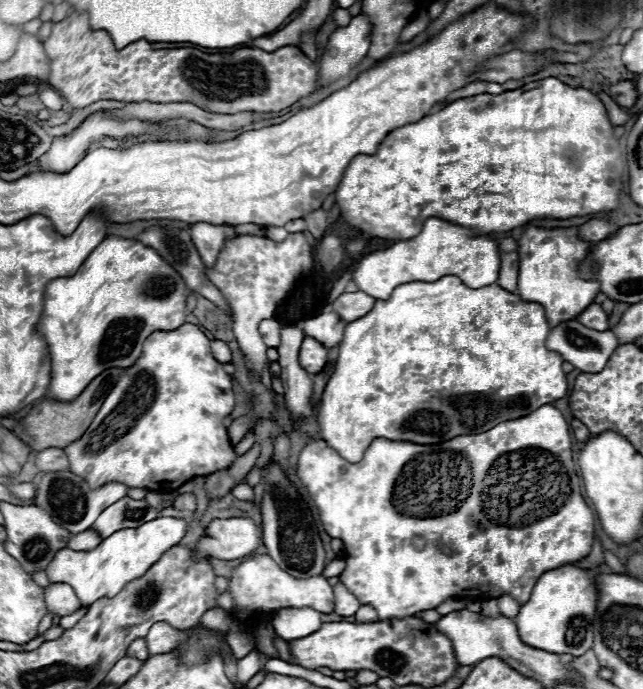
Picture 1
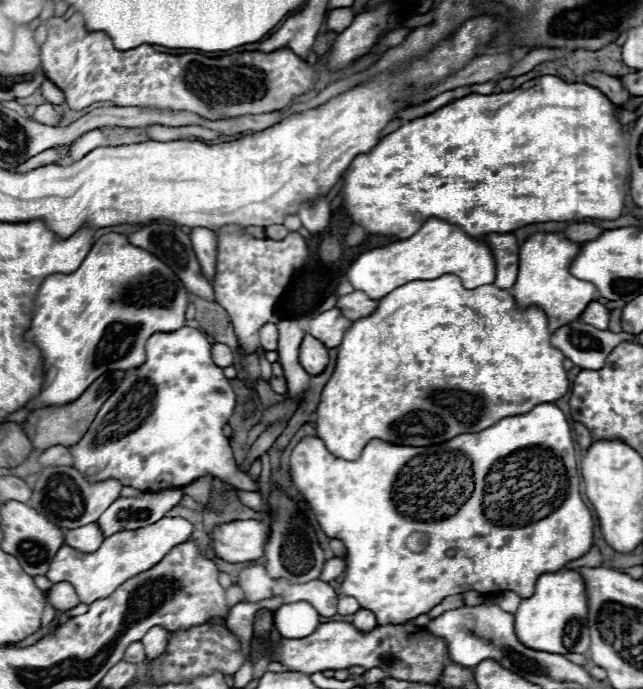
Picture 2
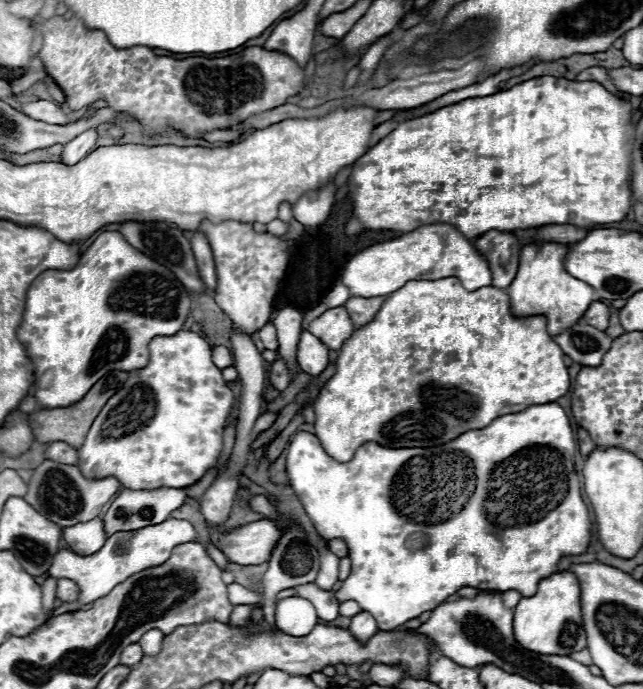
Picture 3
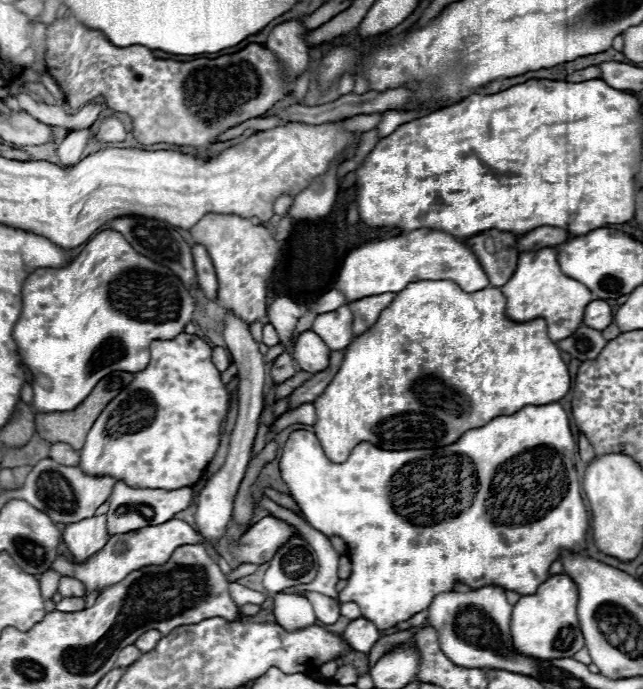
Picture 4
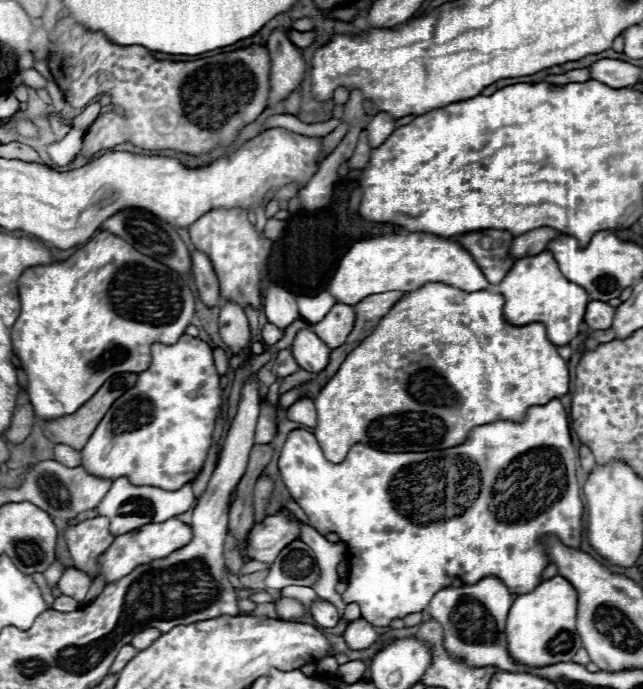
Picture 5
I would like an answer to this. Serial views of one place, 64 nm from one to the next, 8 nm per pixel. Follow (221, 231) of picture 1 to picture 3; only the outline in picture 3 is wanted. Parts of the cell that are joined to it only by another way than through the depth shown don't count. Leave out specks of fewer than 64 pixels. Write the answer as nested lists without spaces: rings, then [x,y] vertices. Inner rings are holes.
[[[194,232],[190,242],[192,242],[192,250],[194,250],[194,256],[196,256],[196,262],[198,262],[200,276],[204,280],[204,284],[210,290],[214,290],[216,288],[216,268],[214,268],[214,256],[212,256],[210,242],[202,232]]]

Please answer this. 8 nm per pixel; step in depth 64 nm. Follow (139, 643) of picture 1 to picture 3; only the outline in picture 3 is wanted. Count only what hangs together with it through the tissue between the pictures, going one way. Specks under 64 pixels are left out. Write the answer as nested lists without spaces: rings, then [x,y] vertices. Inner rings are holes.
[[[130,644],[130,646],[124,648],[124,652],[122,652],[122,656],[120,656],[120,664],[132,666],[132,664],[138,664],[142,658],[144,658],[142,648],[140,648],[138,644]]]

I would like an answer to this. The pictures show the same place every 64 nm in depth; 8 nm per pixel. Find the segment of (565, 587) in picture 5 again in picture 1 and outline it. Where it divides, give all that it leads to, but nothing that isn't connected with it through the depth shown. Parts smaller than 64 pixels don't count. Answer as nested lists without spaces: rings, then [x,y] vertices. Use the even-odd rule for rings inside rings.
[[[566,564],[556,570],[548,570],[536,582],[530,600],[520,608],[516,616],[516,626],[520,638],[532,648],[546,650],[552,654],[572,654],[582,656],[592,648],[592,620],[596,614],[598,590],[596,576],[612,574],[614,570],[606,564],[596,568],[580,568],[578,564]]]

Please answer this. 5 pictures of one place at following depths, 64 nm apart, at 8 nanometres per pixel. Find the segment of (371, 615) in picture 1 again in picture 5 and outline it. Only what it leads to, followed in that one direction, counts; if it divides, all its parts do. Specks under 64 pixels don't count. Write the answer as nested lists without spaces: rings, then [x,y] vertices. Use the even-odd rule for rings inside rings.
[[[362,618],[350,622],[348,628],[346,628],[346,632],[344,632],[342,636],[344,636],[344,640],[348,642],[348,646],[350,646],[352,650],[370,648],[370,646],[376,642],[376,638],[378,638],[374,626],[372,626],[370,622],[362,620]]]

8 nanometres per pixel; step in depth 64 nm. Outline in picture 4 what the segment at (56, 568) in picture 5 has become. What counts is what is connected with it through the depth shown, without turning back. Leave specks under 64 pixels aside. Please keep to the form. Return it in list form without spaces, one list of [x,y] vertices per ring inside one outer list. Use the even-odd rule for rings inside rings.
[[[46,570],[46,572],[42,574],[42,578],[40,578],[40,588],[42,588],[42,598],[44,598],[44,600],[50,600],[50,598],[56,594],[56,590],[58,590],[58,580],[60,580],[60,576],[58,576],[58,572],[54,572],[54,570]]]

